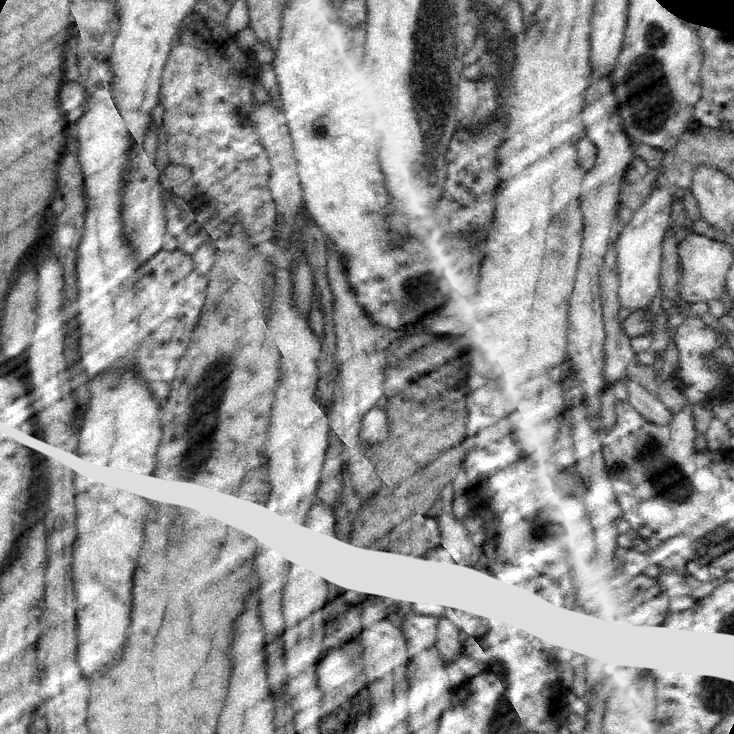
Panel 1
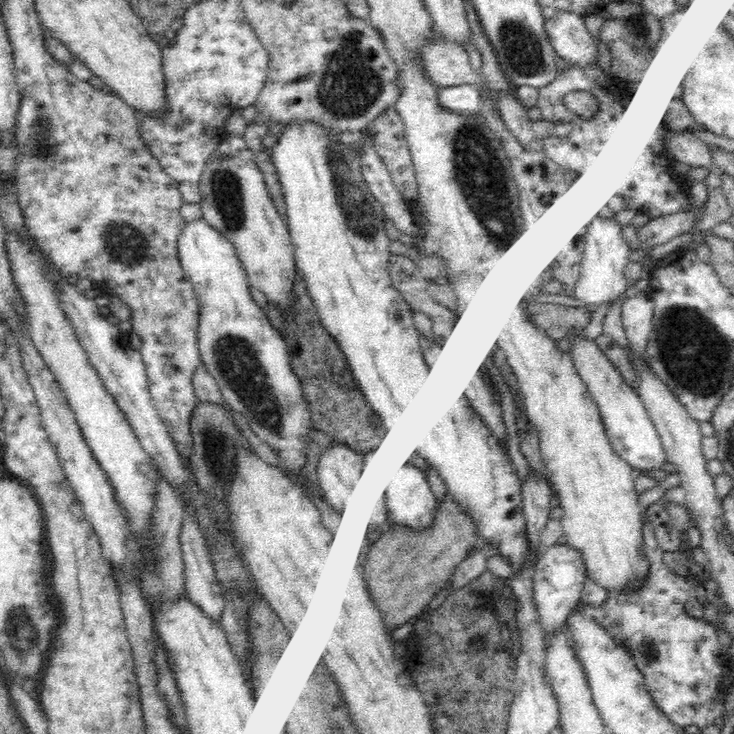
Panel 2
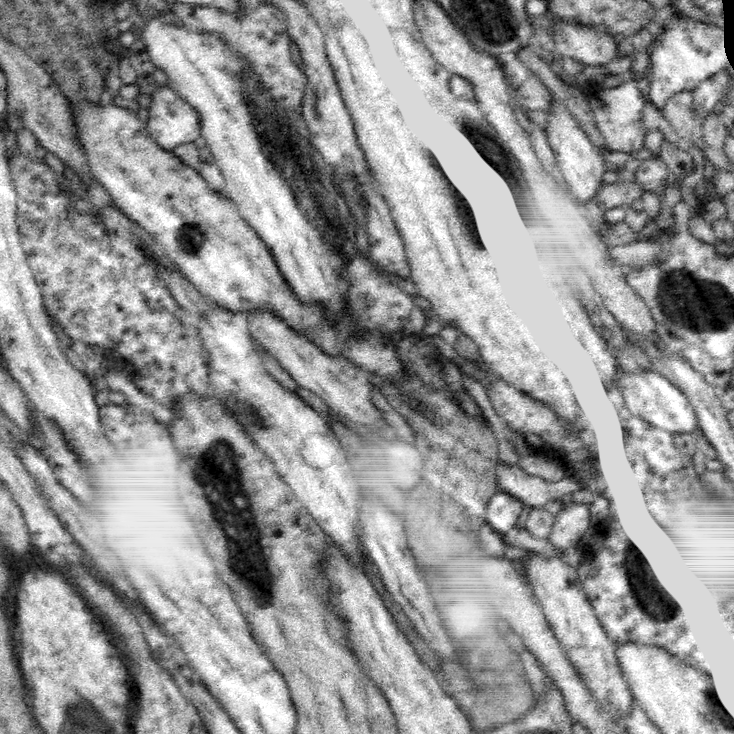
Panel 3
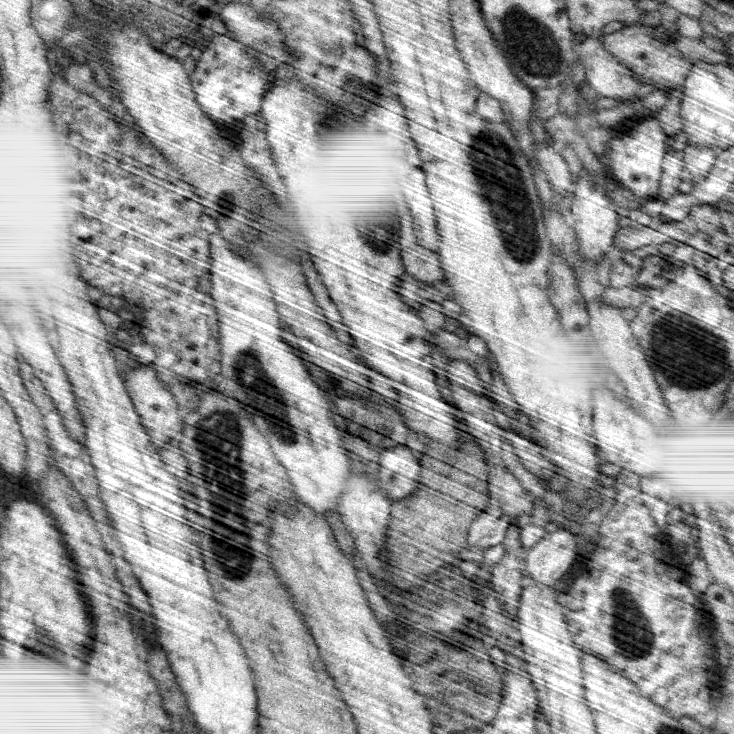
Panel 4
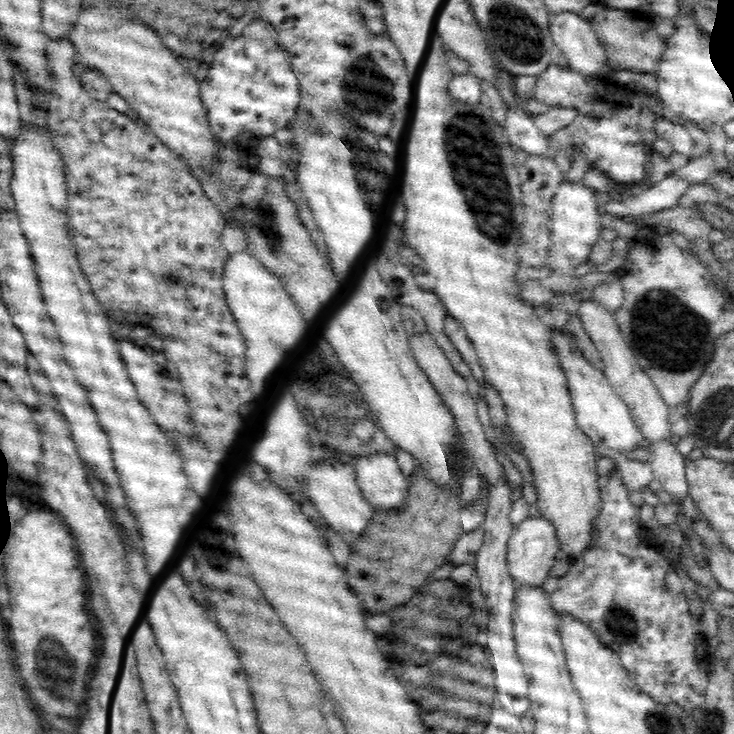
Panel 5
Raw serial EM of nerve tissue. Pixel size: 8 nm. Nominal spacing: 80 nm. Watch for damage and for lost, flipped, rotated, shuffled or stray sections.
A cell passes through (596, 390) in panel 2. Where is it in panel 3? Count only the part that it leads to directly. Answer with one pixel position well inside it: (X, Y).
(648, 395)

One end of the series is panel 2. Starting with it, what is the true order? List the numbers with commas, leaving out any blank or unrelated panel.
2, 5, 4, 3, 1

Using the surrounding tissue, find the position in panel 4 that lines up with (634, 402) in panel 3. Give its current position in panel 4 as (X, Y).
(615, 448)

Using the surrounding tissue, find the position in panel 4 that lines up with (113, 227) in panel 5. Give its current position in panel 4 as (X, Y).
(96, 210)

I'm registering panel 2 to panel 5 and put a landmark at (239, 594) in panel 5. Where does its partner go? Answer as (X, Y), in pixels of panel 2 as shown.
(242, 586)

